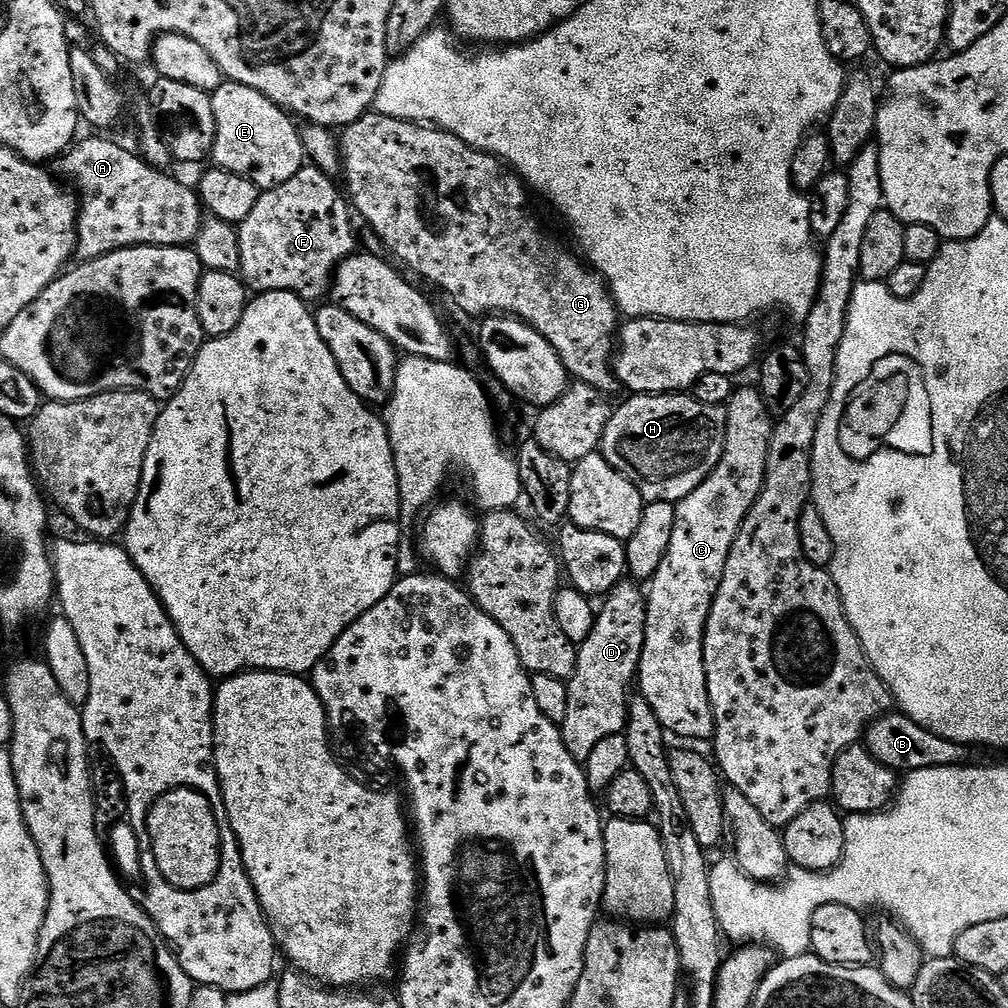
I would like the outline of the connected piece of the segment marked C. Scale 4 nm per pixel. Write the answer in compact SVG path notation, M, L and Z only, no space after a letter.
M737 387L733 391L732 396L728 399L726 405L728 410L728 421L726 422L726 442L724 443L724 453L718 462L718 466L711 474L706 477L698 487L693 490L686 498L682 498L676 504L676 517L674 518L674 534L670 534L670 546L666 550L666 554L662 558L662 566L658 566L658 570L652 575L652 579L646 588L646 599L648 601L648 613L646 614L646 634L644 635L644 645L642 646L642 658L640 659L640 671L638 673L638 692L646 698L646 702L650 702L650 707L654 709L654 714L658 714L658 722L662 722L665 733L681 736L681 741L692 742L695 736L715 737L716 723L712 717L712 707L708 701L708 683L706 682L706 670L704 669L704 631L706 630L706 622L708 615L712 609L714 598L718 594L718 586L722 574L726 570L726 558L730 554L730 550L734 546L734 538L738 534L738 530L742 526L742 522L746 518L746 514L750 514L750 510L754 506L754 502L758 498L758 494L764 485L766 478L766 454L770 446L770 438L772 437L773 417L770 415L767 406L764 404L764 398L760 395L755 387L740 388Z

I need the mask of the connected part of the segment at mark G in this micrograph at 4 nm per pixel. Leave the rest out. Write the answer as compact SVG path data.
M369 114L358 118L353 124L339 133L340 158L342 161L342 180L348 183L346 196L351 207L376 231L376 236L389 248L396 252L396 256L409 268L409 273L417 272L424 280L429 280L436 288L441 288L462 311L468 316L487 317L489 314L507 314L516 317L517 320L525 320L558 354L562 366L568 371L573 381L581 384L589 384L594 390L605 394L612 394L618 388L618 381L614 371L614 341L618 336L618 323L616 315L618 309L613 300L608 283L604 281L599 272L593 270L579 255L571 256L560 244L555 244L546 233L540 229L538 221L532 217L528 209L529 189L523 180L516 175L515 171L509 170L503 160L492 156L489 152L480 152L472 148L462 138L444 131L443 128L429 126L410 120L399 120L379 114Z

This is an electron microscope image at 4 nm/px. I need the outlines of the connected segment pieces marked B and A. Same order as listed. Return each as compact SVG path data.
M899 710L889 711L869 724L862 737L862 743L871 756L882 762L882 766L897 774L907 774L927 768L945 768L951 764L968 766L973 763L973 749L969 745L955 744L946 738L938 738Z
M92 135L96 136L90 137L89 140L77 139L62 156L65 174L76 180L77 186L80 187L80 223L75 255L85 261L116 252L119 248L136 248L139 244L153 244L159 248L191 245L200 233L202 223L202 205L197 189L187 188L182 181L167 176L170 175L167 171L152 168L135 151L132 153L130 149L123 148L112 140L103 140L100 137L103 135Z

